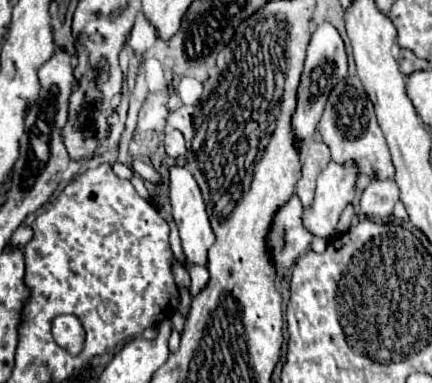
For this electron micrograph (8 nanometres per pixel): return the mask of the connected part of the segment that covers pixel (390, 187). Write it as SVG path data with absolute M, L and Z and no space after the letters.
M393 180L371 182L361 194L359 214L373 222L385 222L397 200L399 200L399 190Z

